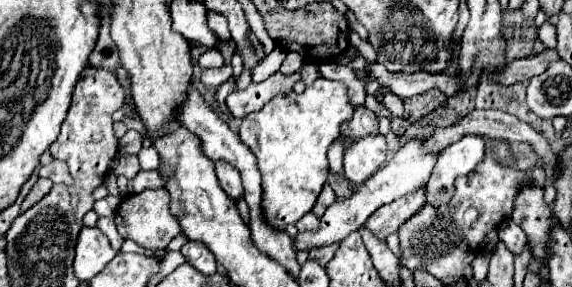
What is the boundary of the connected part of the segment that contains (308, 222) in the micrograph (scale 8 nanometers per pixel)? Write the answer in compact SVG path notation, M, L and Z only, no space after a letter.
M308 212L304 218L300 218L300 220L296 222L296 228L298 228L300 232L312 232L312 230L318 230L318 226L320 226L320 218L314 216L312 212Z

